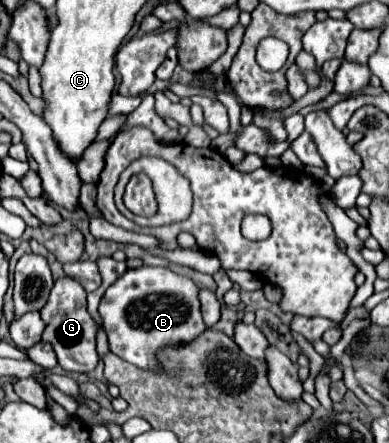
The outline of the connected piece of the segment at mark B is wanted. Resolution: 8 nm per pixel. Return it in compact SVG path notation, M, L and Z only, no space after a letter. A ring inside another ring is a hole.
M143 266L127 270L103 294L99 302L103 330L109 350L141 370L159 374L157 352L169 346L189 344L207 328L199 310L199 288L193 280L171 272L169 268Z

